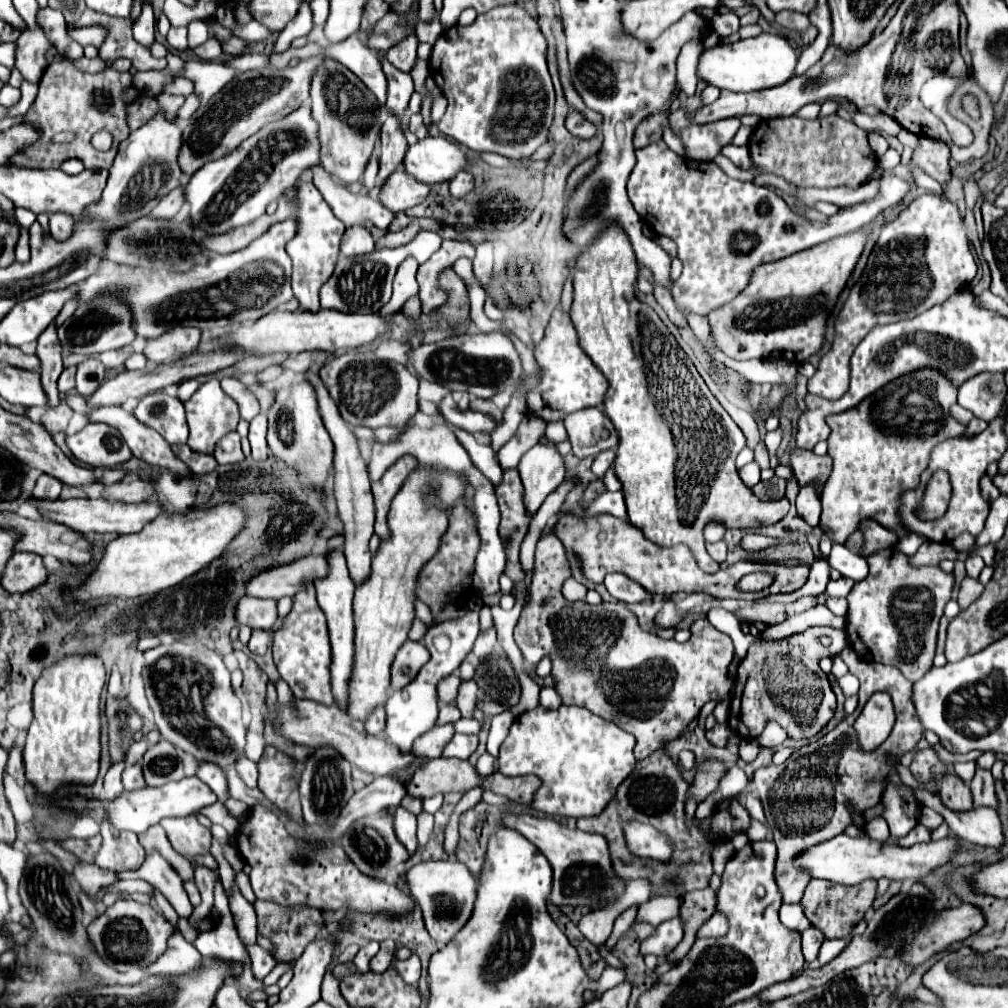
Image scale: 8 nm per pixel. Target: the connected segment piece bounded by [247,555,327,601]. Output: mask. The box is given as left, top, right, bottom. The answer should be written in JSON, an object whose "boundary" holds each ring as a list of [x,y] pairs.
{"boundary":[[[307,555],[283,567],[271,567],[259,571],[247,581],[247,595],[259,599],[281,599],[285,595],[293,597],[303,589],[305,581],[315,581],[327,575],[325,555]]]}

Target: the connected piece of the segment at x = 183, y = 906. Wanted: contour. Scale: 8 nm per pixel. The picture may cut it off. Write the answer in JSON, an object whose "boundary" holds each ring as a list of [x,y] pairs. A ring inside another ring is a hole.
{"boundary":[[[153,853],[145,859],[145,863],[131,873],[121,873],[119,879],[145,879],[155,889],[159,889],[167,901],[173,905],[173,909],[179,913],[179,917],[189,917],[193,911],[193,905],[183,889],[183,881],[175,873],[175,869],[159,855]]]}

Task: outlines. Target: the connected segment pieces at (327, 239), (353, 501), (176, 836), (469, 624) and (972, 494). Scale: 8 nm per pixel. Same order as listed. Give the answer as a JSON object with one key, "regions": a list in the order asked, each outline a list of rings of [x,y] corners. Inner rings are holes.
{"regions":[[[[299,181],[299,205],[297,205],[297,235],[287,243],[287,253],[293,259],[293,293],[299,301],[299,309],[319,311],[319,289],[335,269],[339,255],[339,241],[345,225],[335,217],[331,207],[325,203],[321,193],[311,181]]],[[[305,371],[305,379],[315,387],[317,393],[317,405],[319,413],[323,419],[325,429],[329,431],[333,443],[335,443],[335,483],[333,483],[333,495],[337,499],[337,509],[339,509],[339,519],[343,521],[345,529],[345,557],[347,557],[347,567],[349,575],[355,585],[363,583],[363,579],[371,573],[371,553],[369,553],[369,539],[373,535],[373,523],[375,523],[375,507],[373,507],[373,495],[371,495],[371,483],[367,477],[367,467],[361,459],[359,447],[357,447],[357,437],[353,435],[351,427],[343,421],[339,415],[339,409],[335,401],[331,399],[329,391],[323,387],[323,381],[319,379],[319,373],[315,371]]],[[[195,815],[179,819],[163,819],[161,827],[167,833],[169,843],[175,851],[187,857],[191,863],[195,857],[207,855],[211,849],[211,831],[203,827]]],[[[479,607],[469,609],[459,619],[449,619],[449,621],[429,627],[429,631],[423,637],[423,645],[429,649],[431,659],[421,667],[419,675],[407,687],[393,691],[385,703],[385,709],[387,709],[387,731],[385,731],[387,735],[385,735],[385,739],[389,743],[397,745],[403,753],[409,753],[413,747],[413,741],[435,727],[437,713],[439,713],[437,683],[443,677],[449,677],[461,665],[461,661],[471,653],[477,635],[479,635]]],[[[997,419],[991,421],[987,425],[987,429],[983,433],[975,435],[975,437],[955,437],[955,439],[949,439],[949,441],[939,443],[931,451],[929,465],[927,465],[927,469],[921,475],[921,485],[915,487],[913,491],[903,491],[899,495],[899,521],[903,523],[903,527],[909,533],[923,535],[923,537],[927,537],[929,541],[935,541],[935,543],[951,543],[951,539],[955,539],[957,535],[961,535],[965,531],[977,537],[983,531],[985,519],[989,515],[989,503],[981,497],[979,479],[985,475],[989,463],[999,461],[1003,453],[1005,451],[1001,451],[1001,433],[997,433]],[[935,469],[945,469],[951,475],[951,485],[953,485],[951,505],[949,505],[947,513],[941,519],[935,519],[935,521],[919,521],[917,515],[915,515],[915,509],[917,509],[917,503],[919,503],[919,499],[923,495],[925,483],[927,483],[929,475]]]]}

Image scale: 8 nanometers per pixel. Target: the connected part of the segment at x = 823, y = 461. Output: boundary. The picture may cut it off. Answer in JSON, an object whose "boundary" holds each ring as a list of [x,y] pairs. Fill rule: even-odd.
{"boundary":[[[791,449],[789,459],[791,459],[793,473],[801,485],[815,479],[819,481],[819,487],[821,487],[833,467],[833,461],[829,455],[819,457],[813,451],[805,451],[805,449]]]}

